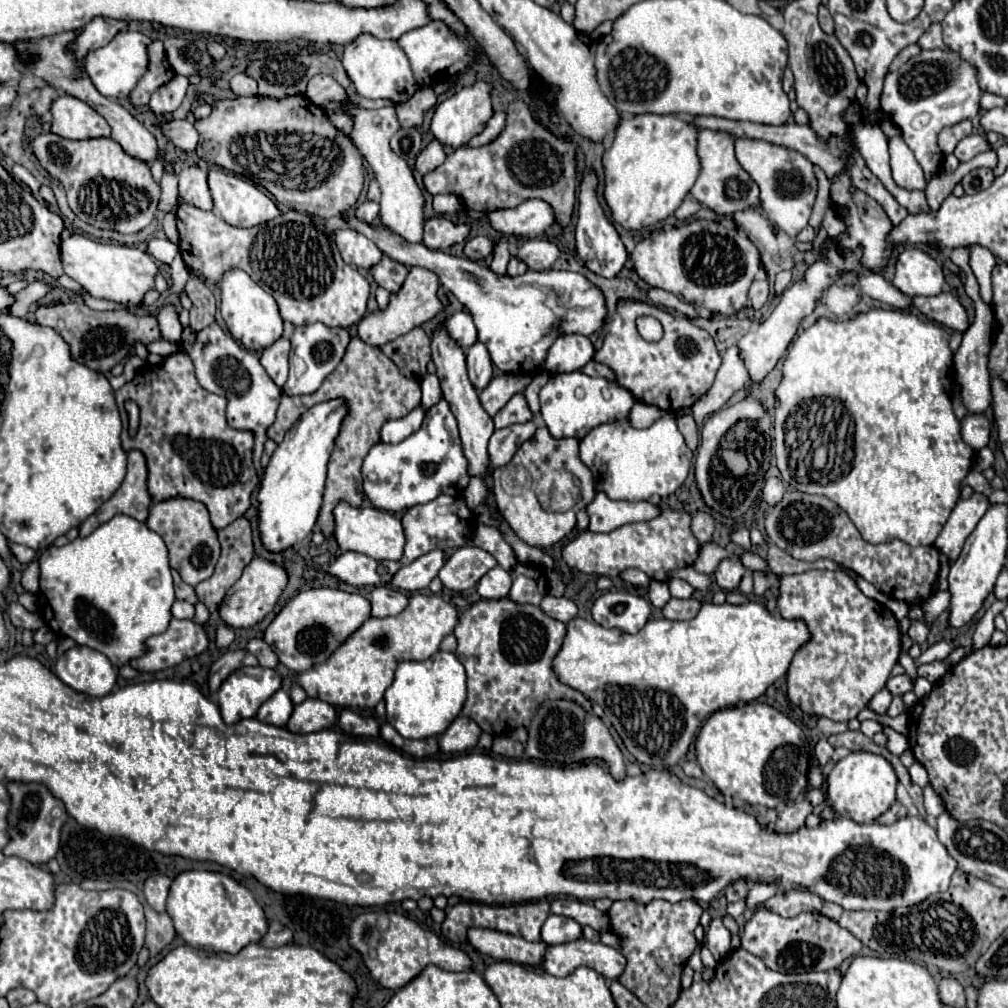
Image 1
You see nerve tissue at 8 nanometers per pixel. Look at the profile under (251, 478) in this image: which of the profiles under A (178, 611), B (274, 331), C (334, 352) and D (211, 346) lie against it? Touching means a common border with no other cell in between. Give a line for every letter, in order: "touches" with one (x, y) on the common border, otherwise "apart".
A: apart
B: apart
C: apart
D: touches (225, 411)

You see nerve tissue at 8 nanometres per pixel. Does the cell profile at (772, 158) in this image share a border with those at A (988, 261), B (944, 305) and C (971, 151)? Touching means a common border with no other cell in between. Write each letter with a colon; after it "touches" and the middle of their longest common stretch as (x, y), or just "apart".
A: apart
B: apart
C: apart

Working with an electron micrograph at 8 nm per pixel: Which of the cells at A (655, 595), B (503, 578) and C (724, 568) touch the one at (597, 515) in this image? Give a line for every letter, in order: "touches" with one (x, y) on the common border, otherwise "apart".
A: apart
B: apart
C: apart

